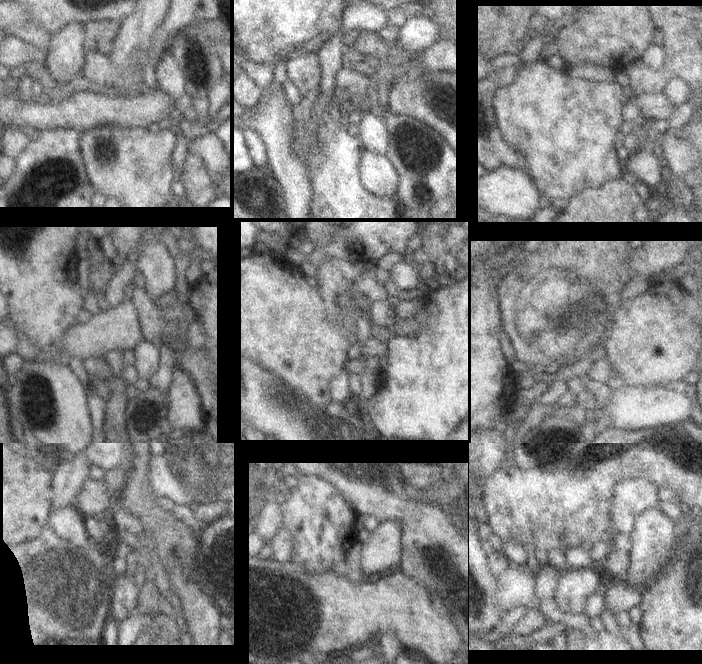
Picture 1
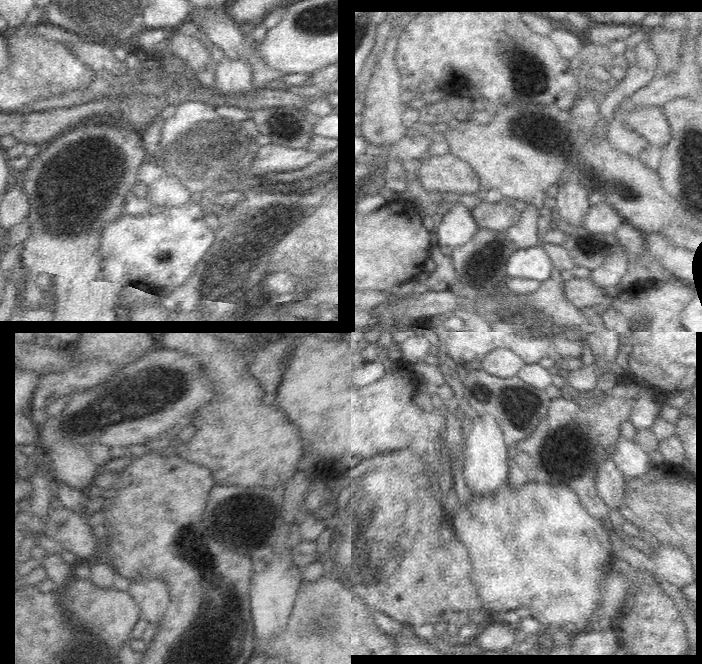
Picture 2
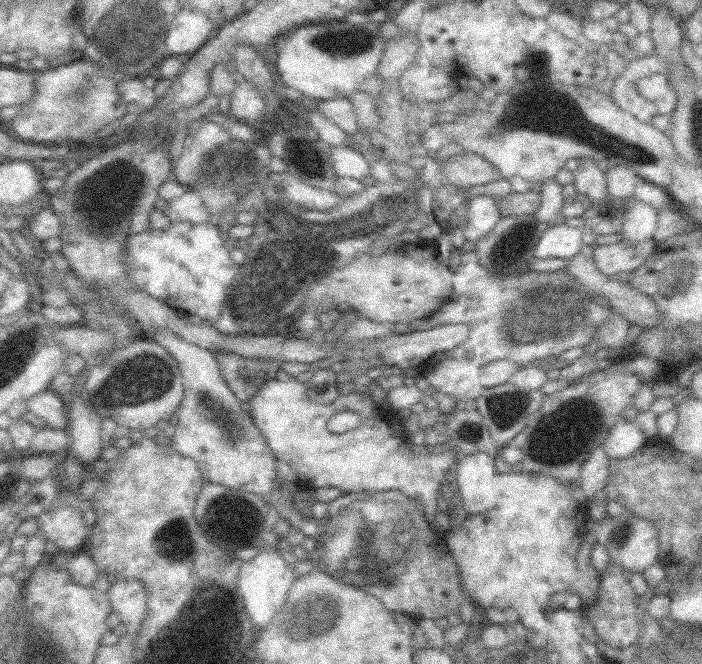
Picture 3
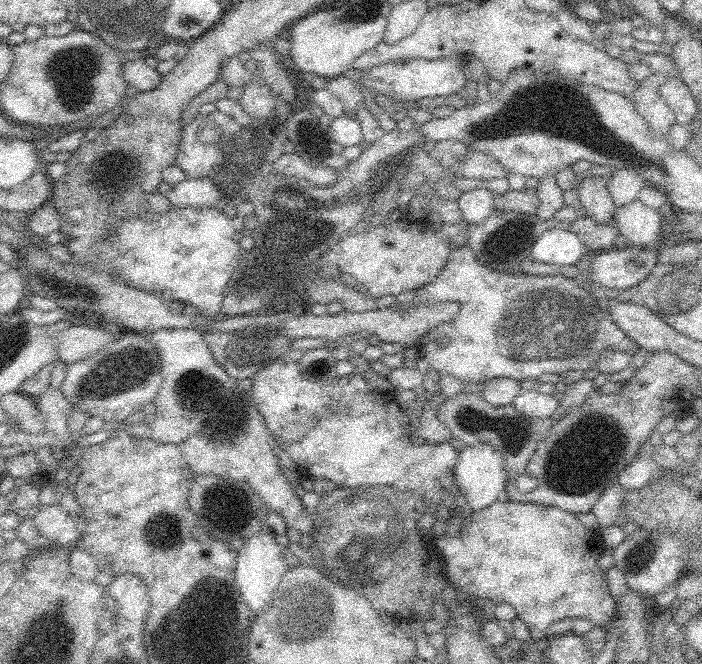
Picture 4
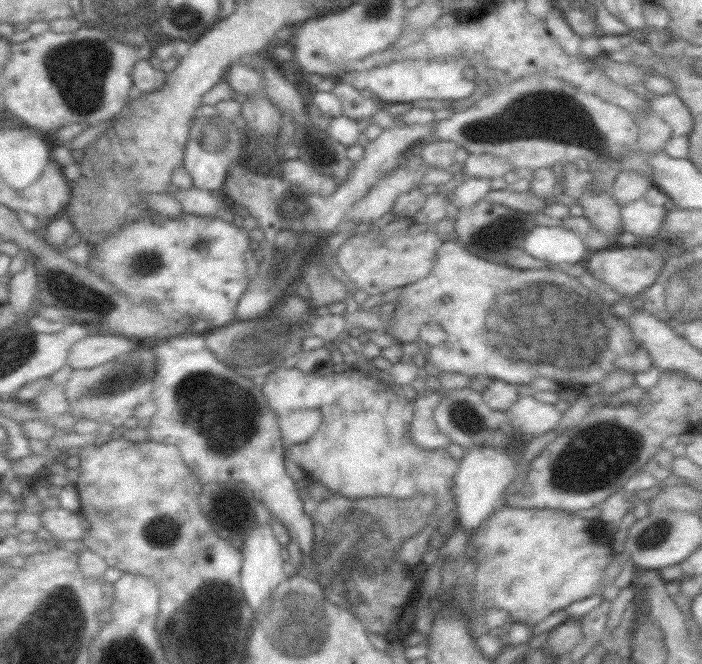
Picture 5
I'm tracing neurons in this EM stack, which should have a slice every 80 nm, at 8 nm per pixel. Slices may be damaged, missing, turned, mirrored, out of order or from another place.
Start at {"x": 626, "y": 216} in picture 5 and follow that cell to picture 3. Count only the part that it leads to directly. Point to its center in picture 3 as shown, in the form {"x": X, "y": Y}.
{"x": 640, "y": 223}

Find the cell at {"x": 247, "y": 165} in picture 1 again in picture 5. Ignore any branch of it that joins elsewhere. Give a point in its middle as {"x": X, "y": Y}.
{"x": 552, "y": 243}

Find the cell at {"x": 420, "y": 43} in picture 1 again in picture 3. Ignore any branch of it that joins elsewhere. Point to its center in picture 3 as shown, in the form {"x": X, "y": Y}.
{"x": 625, "y": 439}

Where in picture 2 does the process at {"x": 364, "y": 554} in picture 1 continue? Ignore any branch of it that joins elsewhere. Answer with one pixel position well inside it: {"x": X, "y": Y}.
{"x": 245, "y": 442}

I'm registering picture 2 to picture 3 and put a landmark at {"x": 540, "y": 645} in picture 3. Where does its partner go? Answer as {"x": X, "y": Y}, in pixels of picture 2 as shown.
{"x": 562, "y": 638}

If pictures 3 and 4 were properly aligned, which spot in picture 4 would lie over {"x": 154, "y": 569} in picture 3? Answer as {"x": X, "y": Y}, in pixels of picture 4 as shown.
{"x": 150, "y": 561}

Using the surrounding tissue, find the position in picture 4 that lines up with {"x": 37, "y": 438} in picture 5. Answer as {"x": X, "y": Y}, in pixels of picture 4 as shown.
{"x": 42, "y": 432}

